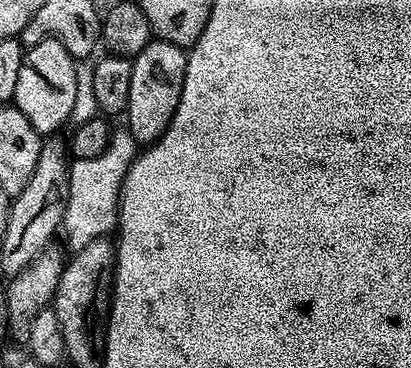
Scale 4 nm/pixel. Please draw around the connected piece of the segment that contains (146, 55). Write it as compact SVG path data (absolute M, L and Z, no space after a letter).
M159 38L149 40L148 45L132 60L126 128L136 139L137 145L155 144L158 137L170 126L174 110L182 98L187 65L188 52L185 49Z

